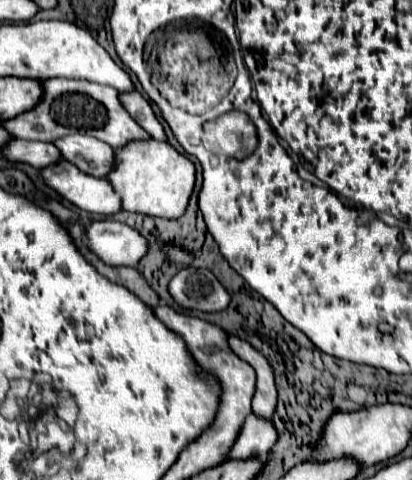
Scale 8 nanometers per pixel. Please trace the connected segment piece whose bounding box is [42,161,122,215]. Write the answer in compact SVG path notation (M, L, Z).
M60 161L56 165L48 165L46 169L42 169L42 177L46 185L56 189L62 197L84 211L114 215L122 209L122 201L118 199L118 193L114 191L114 187L110 187L110 181L106 177L98 179L86 175L72 163Z

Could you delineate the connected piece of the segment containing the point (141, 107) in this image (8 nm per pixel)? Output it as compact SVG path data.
M130 91L130 93L120 93L120 99L124 103L124 107L128 109L128 113L138 121L140 127L144 127L154 139L168 139L164 125L158 121L150 101L146 101L142 97L142 93L138 91Z

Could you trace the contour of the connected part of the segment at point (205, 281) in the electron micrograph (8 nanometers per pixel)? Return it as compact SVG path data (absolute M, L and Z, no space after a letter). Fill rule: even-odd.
M186 267L178 271L170 281L170 293L184 309L198 311L222 311L230 303L230 293L218 283L210 269Z

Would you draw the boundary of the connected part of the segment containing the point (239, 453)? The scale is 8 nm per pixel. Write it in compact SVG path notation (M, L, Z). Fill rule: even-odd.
M248 415L242 433L236 439L228 459L248 459L262 457L278 441L278 431L274 431L272 419L258 419L258 415Z

